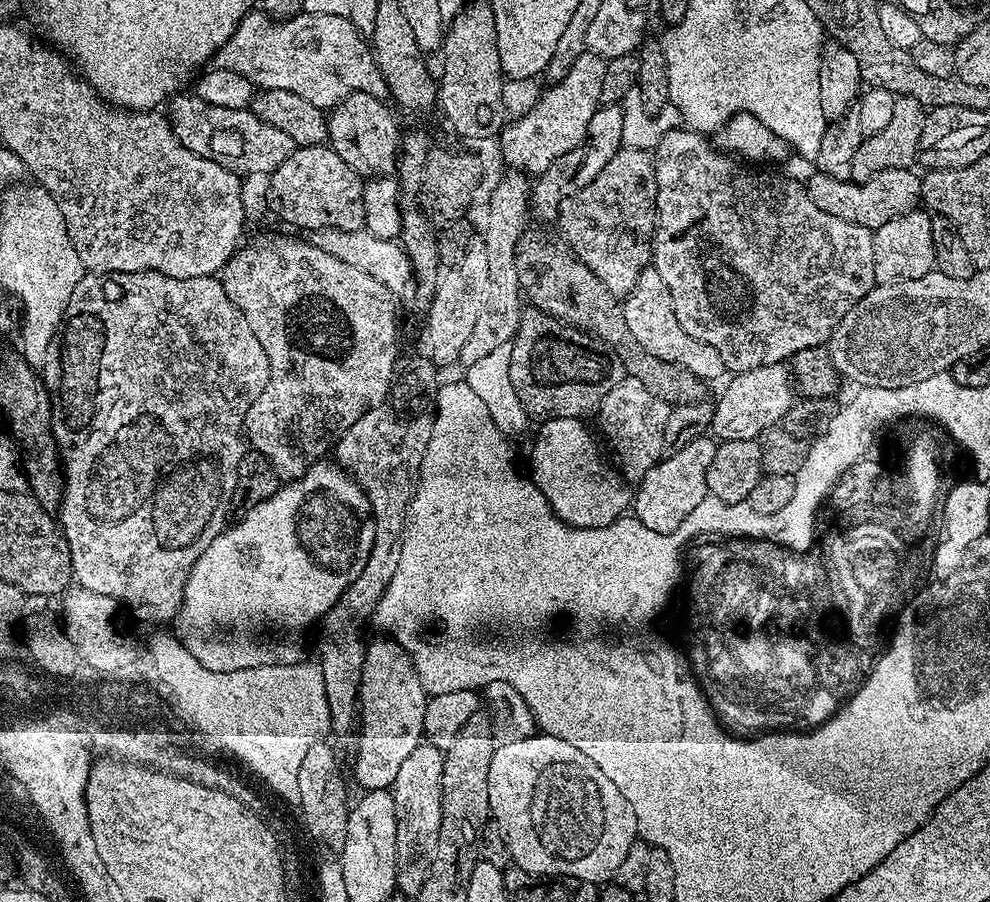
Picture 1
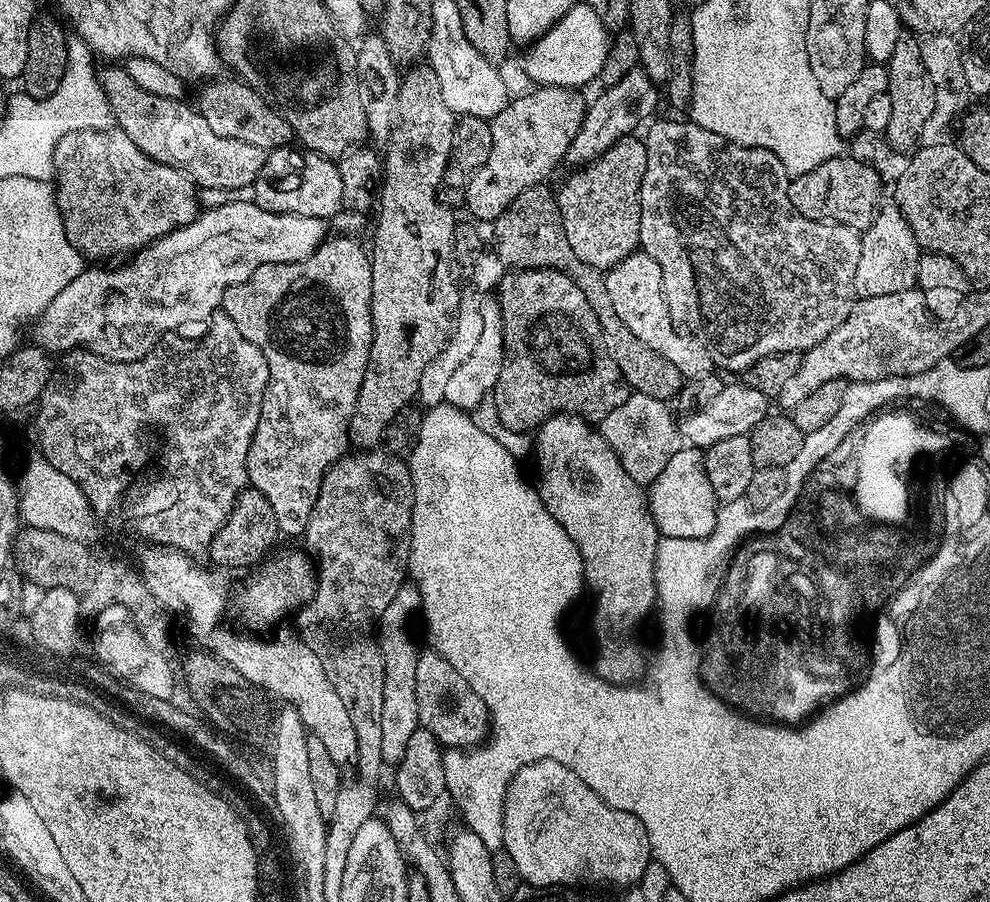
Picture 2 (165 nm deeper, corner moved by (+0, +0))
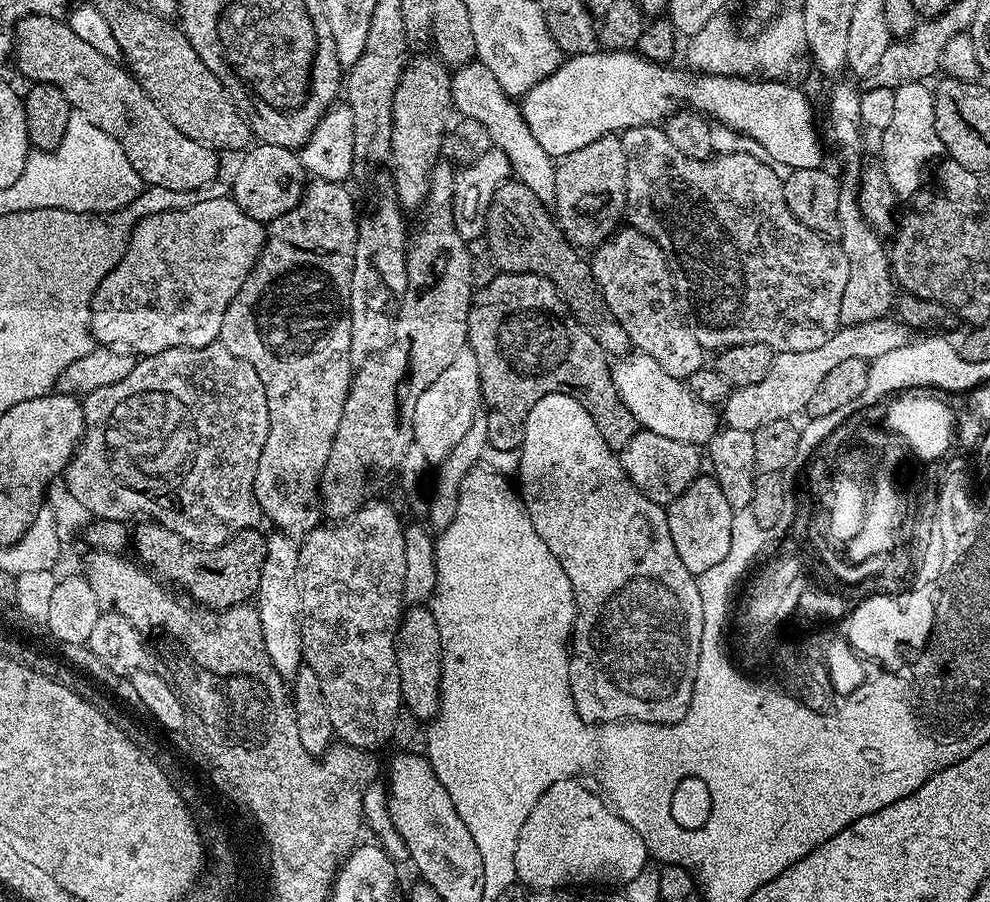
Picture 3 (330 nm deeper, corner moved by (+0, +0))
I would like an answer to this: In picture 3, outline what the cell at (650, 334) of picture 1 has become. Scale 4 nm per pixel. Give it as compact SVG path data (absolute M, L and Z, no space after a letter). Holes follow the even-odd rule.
M624 226L601 239L592 254L590 263L596 284L606 306L610 306L610 314L626 330L632 348L650 354L666 374L682 381L687 381L694 370L705 367L706 350L678 311L672 272L656 241L637 228Z

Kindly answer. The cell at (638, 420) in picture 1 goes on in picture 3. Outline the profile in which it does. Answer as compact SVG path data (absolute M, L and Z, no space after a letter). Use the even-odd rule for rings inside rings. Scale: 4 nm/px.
M637 430L619 449L618 455L620 465L635 488L661 506L674 503L702 472L702 452L697 445L674 442L674 438L662 438L662 434L653 432Z

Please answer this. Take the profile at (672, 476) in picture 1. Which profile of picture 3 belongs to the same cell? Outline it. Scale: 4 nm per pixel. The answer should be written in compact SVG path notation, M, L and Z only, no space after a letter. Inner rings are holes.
M710 474L697 476L695 482L670 504L666 511L674 550L691 574L700 575L725 558L732 539L735 509L727 502L714 476Z

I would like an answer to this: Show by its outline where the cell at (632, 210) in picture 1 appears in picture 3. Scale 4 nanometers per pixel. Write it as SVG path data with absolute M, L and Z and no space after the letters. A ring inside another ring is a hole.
M612 133L595 139L574 153L563 157L556 167L555 202L552 205L557 224L572 247L585 250L594 248L602 234L617 231L626 214L626 178L628 177L628 156L621 144L620 136ZM612 196L612 206L608 197ZM599 232L604 232L600 233Z

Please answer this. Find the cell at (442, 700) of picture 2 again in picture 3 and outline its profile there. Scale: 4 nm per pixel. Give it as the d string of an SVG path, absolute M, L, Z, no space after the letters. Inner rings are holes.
M405 607L400 618L400 627L396 629L395 634L403 707L421 722L431 721L440 708L440 635L431 607Z

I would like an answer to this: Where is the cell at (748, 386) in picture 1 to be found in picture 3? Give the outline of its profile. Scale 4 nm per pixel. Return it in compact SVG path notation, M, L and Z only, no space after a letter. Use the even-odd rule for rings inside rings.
M629 351L627 356L619 357L611 365L610 371L618 398L643 431L662 434L662 438L674 438L674 442L704 446L721 427L721 413L713 405L698 402L698 398L690 394L687 383L666 374L650 354Z

